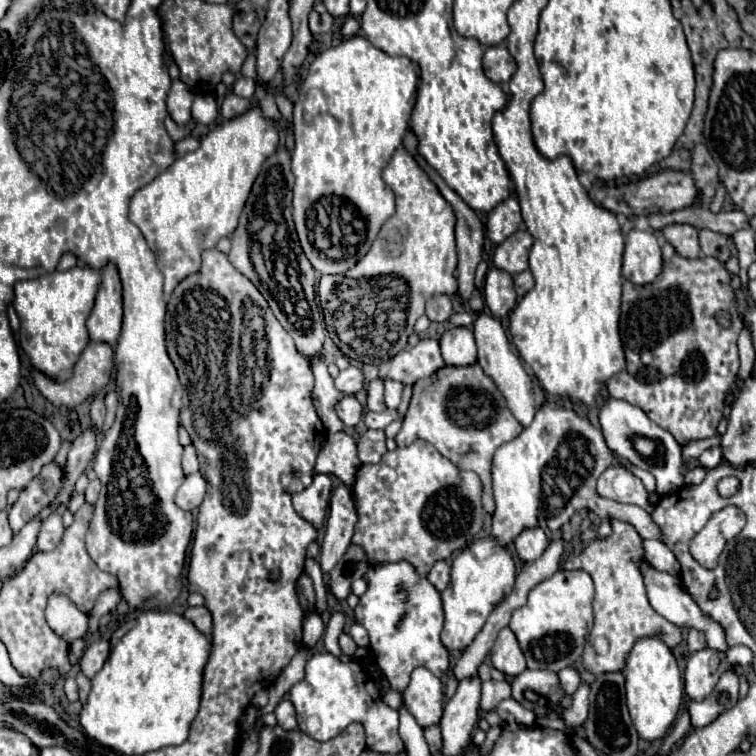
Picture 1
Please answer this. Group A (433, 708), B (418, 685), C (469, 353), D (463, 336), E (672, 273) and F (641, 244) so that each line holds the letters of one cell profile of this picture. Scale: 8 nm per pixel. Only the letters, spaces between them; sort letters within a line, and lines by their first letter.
A B
C D
E
F

